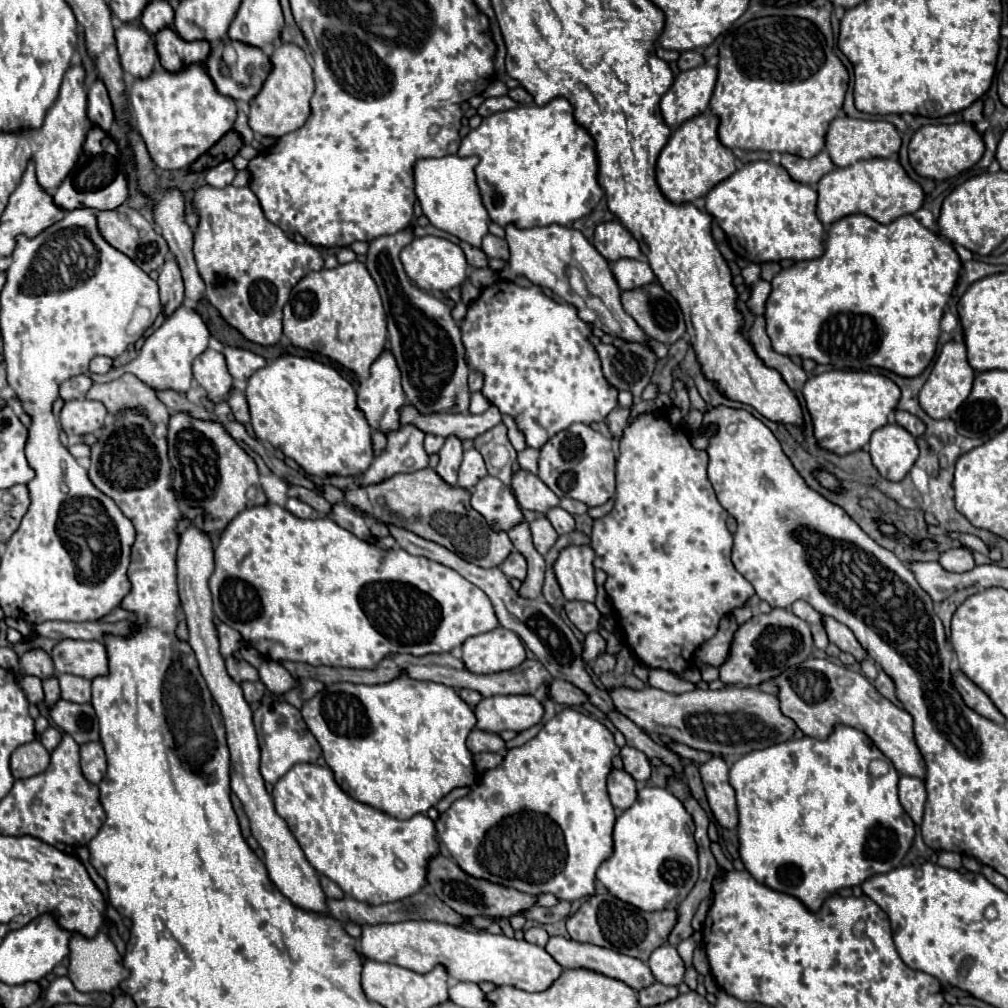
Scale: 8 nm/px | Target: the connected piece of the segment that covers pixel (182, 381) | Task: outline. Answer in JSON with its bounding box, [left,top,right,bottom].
[123,306,209,394]

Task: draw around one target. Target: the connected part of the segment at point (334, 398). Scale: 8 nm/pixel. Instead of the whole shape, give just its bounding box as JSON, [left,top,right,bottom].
[245,354,371,476]

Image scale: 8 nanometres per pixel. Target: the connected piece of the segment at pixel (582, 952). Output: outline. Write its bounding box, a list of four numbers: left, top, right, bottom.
[545,936,655,990]

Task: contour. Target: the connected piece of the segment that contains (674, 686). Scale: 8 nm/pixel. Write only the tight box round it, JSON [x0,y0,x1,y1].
[649,670,697,694]

